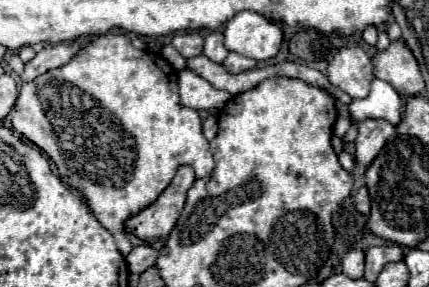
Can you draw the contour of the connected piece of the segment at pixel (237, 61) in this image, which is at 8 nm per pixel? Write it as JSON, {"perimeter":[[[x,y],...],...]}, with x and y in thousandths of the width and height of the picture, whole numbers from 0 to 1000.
{"perimeter":[[[536,181],[531,202],[522,209],[522,237],[541,258],[555,258],[555,251],[569,251],[569,244],[587,244],[597,237],[601,209],[592,202],[578,202],[578,195],[564,195],[564,188],[550,188],[550,181]]]}

